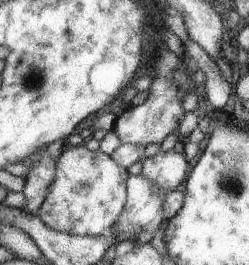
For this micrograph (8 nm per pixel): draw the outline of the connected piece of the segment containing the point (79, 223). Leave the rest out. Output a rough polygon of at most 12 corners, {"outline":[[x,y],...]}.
{"outline":[[66,146],[39,215],[103,237],[131,175],[112,155]]}

